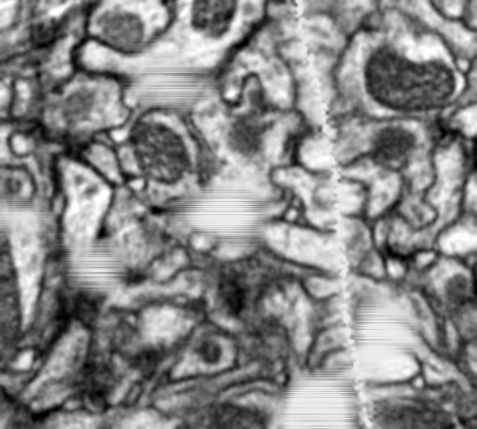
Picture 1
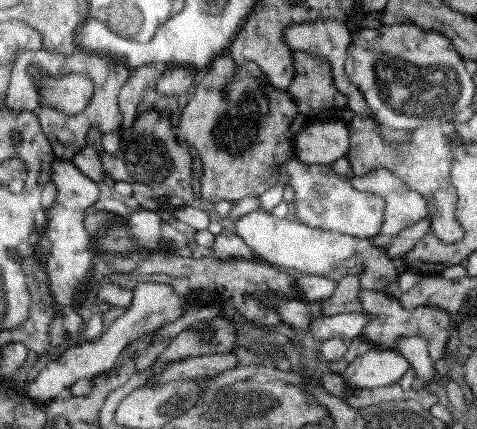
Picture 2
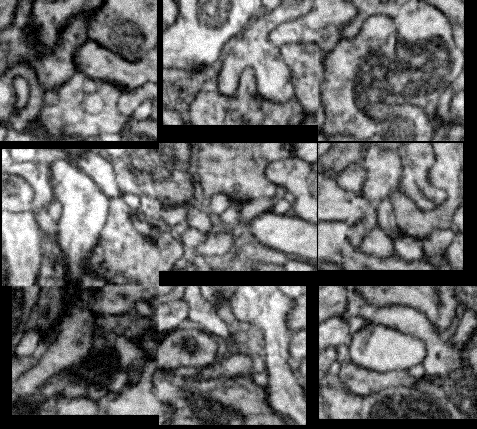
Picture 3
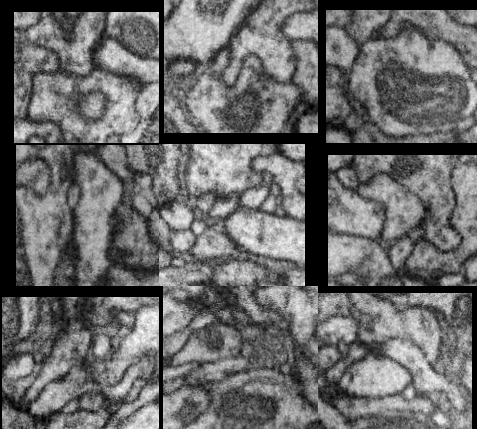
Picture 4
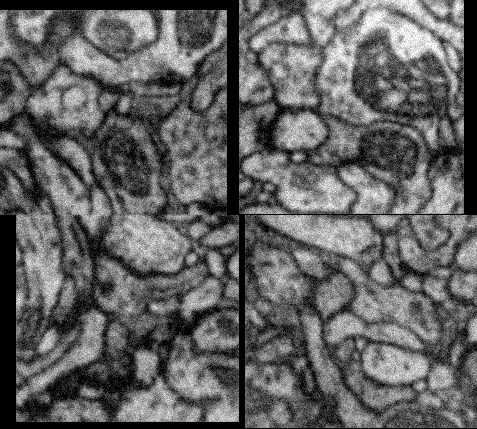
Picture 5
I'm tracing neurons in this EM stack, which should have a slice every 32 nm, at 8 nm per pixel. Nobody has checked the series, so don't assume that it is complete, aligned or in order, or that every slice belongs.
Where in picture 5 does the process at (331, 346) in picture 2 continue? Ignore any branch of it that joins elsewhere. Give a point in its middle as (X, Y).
(344, 352)

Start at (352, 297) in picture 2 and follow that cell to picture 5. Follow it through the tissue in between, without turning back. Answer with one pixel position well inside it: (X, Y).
(332, 296)

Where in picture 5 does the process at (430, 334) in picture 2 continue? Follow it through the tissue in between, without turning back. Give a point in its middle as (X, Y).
(416, 313)

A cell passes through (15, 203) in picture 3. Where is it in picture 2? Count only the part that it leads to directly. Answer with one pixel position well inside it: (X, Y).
(13, 173)

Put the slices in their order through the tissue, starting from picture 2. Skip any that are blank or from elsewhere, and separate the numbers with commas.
2, 4, 1, 3, 5

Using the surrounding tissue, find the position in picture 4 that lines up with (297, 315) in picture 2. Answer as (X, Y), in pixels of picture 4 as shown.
(304, 310)

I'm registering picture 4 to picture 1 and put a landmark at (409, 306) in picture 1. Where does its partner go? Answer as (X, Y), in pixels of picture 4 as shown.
(412, 321)

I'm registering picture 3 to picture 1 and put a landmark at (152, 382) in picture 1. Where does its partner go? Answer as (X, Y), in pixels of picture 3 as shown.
(156, 363)

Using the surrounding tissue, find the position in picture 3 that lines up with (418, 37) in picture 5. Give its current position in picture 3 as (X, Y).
(425, 14)

